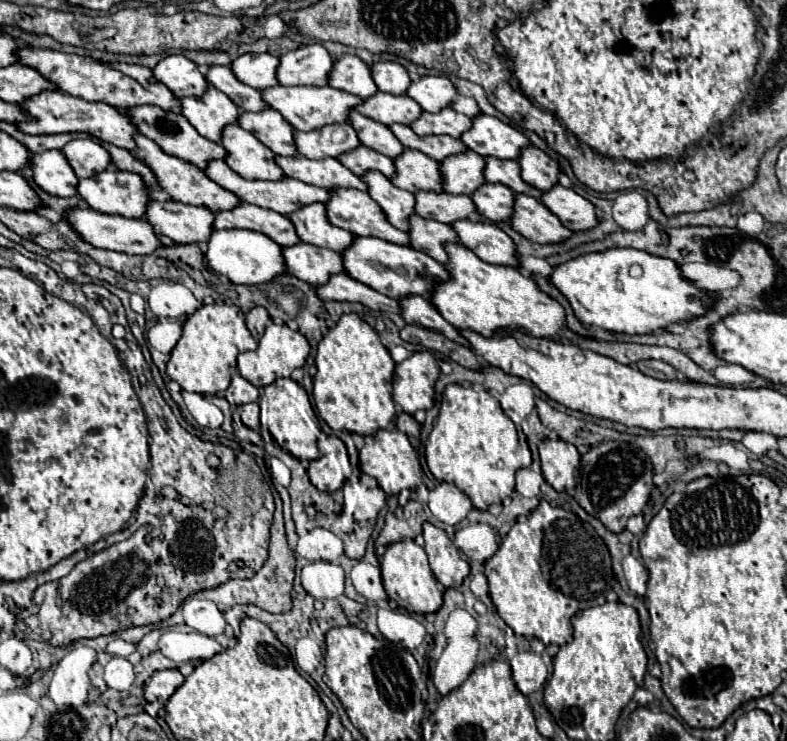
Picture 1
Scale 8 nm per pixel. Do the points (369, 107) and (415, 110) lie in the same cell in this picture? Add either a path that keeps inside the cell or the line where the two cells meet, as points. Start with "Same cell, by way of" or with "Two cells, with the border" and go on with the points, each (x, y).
Same cell, by way of (411, 104)

